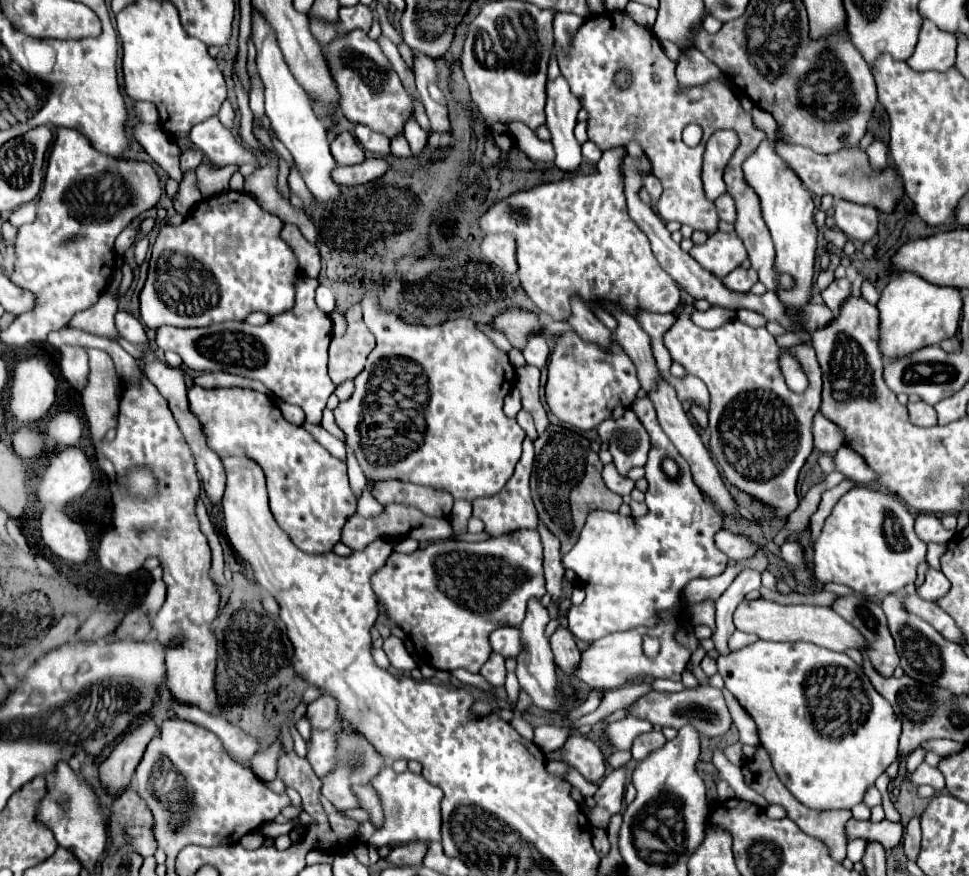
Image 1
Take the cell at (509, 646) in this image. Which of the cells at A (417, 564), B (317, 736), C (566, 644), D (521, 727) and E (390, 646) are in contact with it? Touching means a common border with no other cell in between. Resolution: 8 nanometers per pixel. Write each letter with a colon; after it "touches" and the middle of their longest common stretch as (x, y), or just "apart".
A: touches (494, 630)
B: apart
C: apart
D: apart
E: apart

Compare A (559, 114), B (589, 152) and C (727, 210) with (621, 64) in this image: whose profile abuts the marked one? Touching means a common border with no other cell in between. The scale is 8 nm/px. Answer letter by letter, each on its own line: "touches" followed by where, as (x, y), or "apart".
A: touches (570, 90)
B: touches (596, 144)
C: touches (734, 204)

